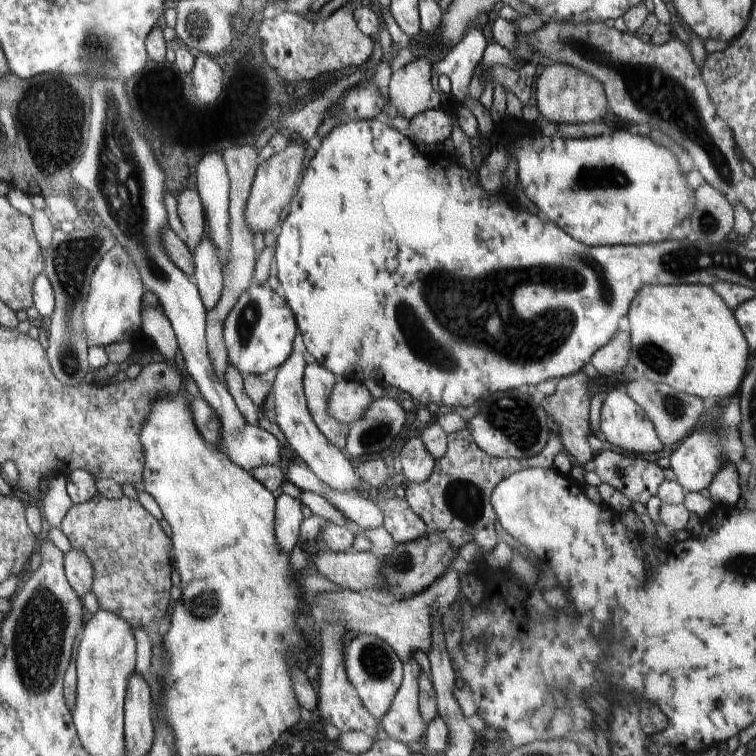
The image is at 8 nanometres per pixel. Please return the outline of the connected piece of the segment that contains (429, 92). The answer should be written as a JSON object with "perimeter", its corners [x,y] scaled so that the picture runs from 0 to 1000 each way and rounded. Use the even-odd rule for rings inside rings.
{"perimeter":[[[560,73],[524,98],[520,97],[513,116],[517,139],[530,155],[541,160],[558,148],[585,140],[582,124],[571,116],[573,85]]]}

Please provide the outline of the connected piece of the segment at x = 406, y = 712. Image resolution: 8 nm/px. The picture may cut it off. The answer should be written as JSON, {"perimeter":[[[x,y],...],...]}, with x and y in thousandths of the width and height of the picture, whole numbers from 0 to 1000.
{"perimeter":[[[542,870],[532,881],[532,906],[516,939],[505,947],[501,956],[505,972],[540,985],[557,981],[565,963],[556,947],[553,931],[554,897],[560,893],[560,885],[548,870]]]}

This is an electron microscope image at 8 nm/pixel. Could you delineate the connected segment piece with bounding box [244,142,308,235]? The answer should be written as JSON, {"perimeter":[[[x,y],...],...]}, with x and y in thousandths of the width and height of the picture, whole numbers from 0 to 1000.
{"perimeter":[[[382,189],[380,196],[372,201],[364,202],[354,212],[344,213],[340,228],[337,229],[335,243],[331,251],[328,267],[325,267],[325,299],[331,307],[339,311],[339,307],[357,307],[368,296],[368,288],[373,278],[385,270],[385,263],[392,258],[394,246],[392,239],[399,235],[402,230],[401,214],[405,208],[407,190]]]}

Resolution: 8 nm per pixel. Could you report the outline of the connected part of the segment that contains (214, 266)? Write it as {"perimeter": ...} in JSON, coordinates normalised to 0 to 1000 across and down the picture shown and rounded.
{"perimeter":[[[271,308],[257,328],[257,373],[272,414],[278,413],[294,394],[295,356],[291,341],[283,333],[280,317]]]}

